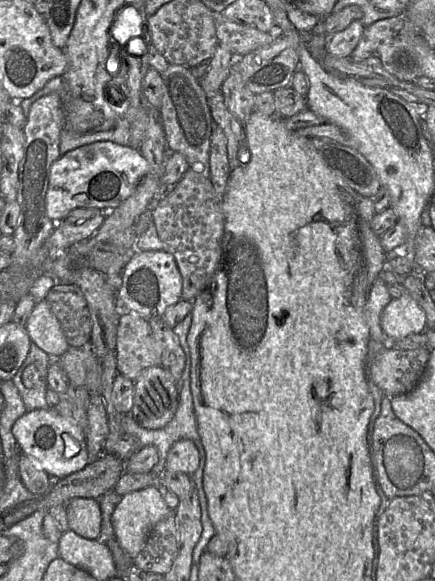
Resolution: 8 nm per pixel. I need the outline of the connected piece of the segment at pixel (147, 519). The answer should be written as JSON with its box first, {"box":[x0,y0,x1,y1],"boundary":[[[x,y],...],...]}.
{"box":[111,485,174,559],"boundary":[[[158,485],[124,495],[111,521],[119,545],[133,559],[144,548],[152,528],[174,513],[163,500]]]}

